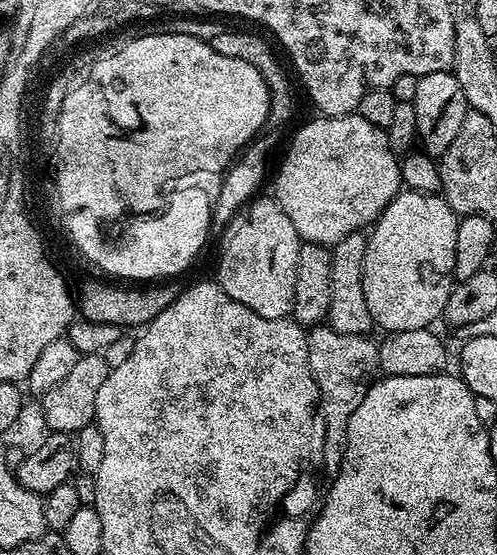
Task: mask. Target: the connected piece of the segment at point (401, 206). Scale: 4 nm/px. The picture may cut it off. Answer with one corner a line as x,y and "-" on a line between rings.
399,192
388,203
368,233
366,254
362,260
364,299
375,326
394,332
430,329
441,318
444,303
448,303
450,290
456,284
454,260
456,259
456,227
459,218
441,195

